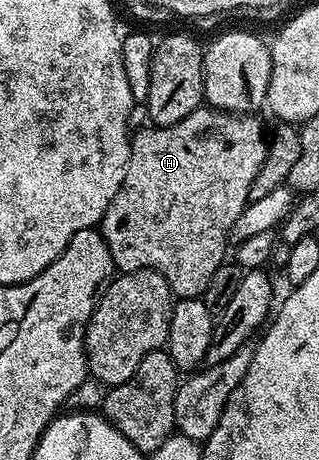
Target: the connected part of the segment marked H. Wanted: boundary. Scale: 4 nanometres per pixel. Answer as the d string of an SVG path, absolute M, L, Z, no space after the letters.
M199 108L192 111L184 120L180 120L171 126L151 125L150 130L142 130L130 139L130 159L124 172L124 184L120 192L108 204L100 223L100 229L104 240L108 244L108 252L112 252L112 260L119 271L128 270L155 270L168 280L170 291L178 298L202 298L208 288L208 280L212 280L212 272L224 264L222 258L226 254L226 241L232 238L232 231L236 224L236 216L246 207L250 201L250 185L256 180L256 172L260 172L260 164L266 159L268 134L262 131L262 122L254 114L225 114L222 110L213 108Z

